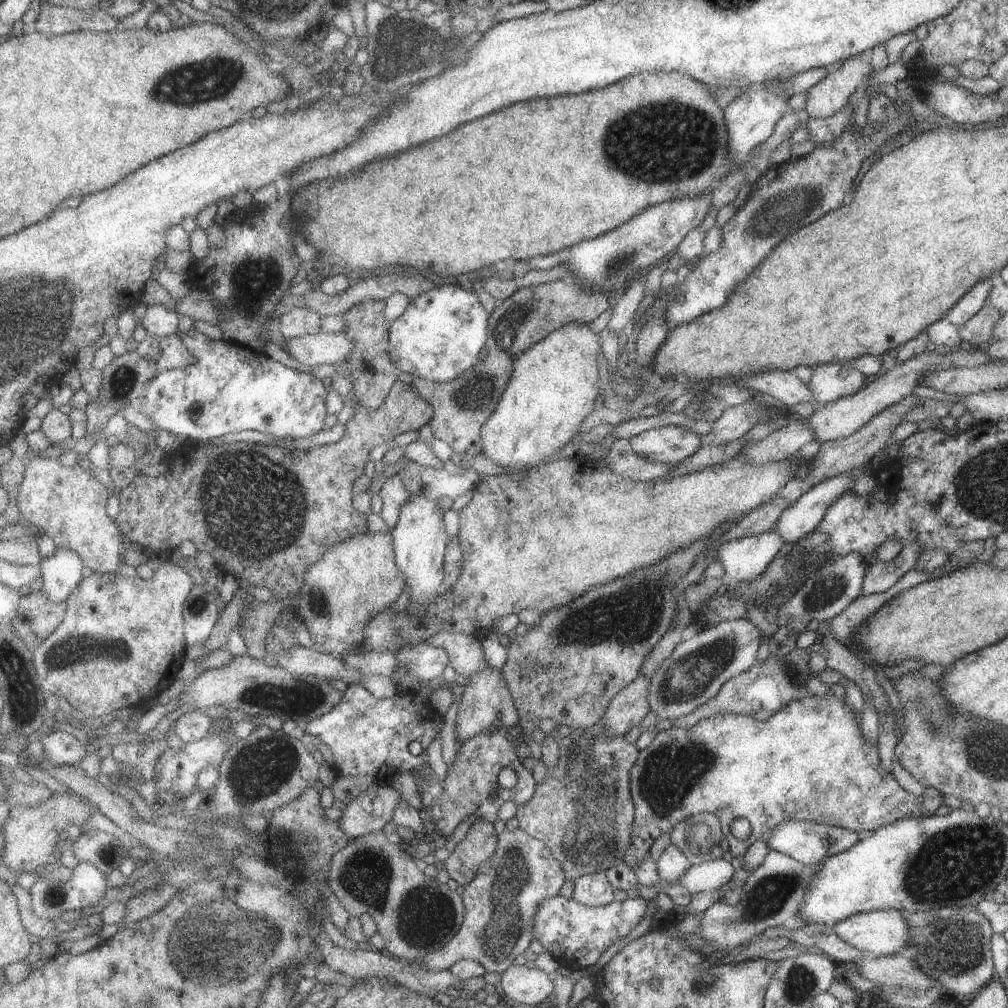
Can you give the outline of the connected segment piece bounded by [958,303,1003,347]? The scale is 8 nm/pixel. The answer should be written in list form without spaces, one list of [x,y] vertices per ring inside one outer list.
[[[992,304],[982,306],[978,314],[972,316],[964,326],[958,327],[963,346],[984,347],[990,344],[994,326],[1002,315],[1003,313]]]

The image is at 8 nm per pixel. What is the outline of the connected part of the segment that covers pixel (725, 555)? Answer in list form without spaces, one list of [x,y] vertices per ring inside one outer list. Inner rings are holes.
[[[772,531],[728,540],[718,548],[718,561],[732,583],[756,580],[776,558],[783,543],[782,536]]]

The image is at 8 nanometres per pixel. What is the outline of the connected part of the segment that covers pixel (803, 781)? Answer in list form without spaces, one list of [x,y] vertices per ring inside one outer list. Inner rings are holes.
[[[834,694],[830,696],[810,695],[810,698],[802,698],[802,700],[790,700],[790,704],[785,704],[778,714],[774,714],[772,718],[768,718],[764,722],[758,722],[752,716],[742,716],[741,714],[716,714],[712,718],[706,718],[706,720],[700,720],[696,723],[696,726],[692,728],[678,728],[672,727],[663,731],[660,731],[654,737],[654,740],[646,746],[644,749],[639,750],[638,760],[631,769],[631,793],[632,802],[634,802],[634,822],[632,822],[632,834],[630,834],[630,848],[624,854],[624,863],[631,866],[635,871],[638,866],[648,858],[649,850],[652,844],[666,832],[670,832],[679,821],[687,819],[692,815],[700,812],[710,812],[716,815],[721,822],[721,834],[724,835],[729,844],[729,852],[733,858],[740,858],[747,853],[749,847],[761,840],[767,843],[772,838],[772,832],[774,827],[778,824],[782,824],[784,821],[810,821],[810,822],[824,822],[828,826],[840,826],[854,832],[858,832],[861,835],[869,835],[872,832],[876,832],[878,828],[884,828],[889,824],[894,824],[898,820],[904,820],[904,818],[924,818],[924,816],[934,816],[936,810],[944,805],[944,796],[938,795],[936,797],[928,797],[926,795],[913,795],[912,793],[904,790],[900,784],[894,778],[894,775],[890,772],[886,772],[880,762],[880,756],[878,755],[878,746],[870,746],[866,740],[864,740],[864,734],[862,734],[861,726],[858,726],[856,722],[856,714],[852,710],[852,706],[848,702],[844,702],[844,699],[838,698]],[[734,818],[746,818],[750,822],[752,827],[752,833],[746,840],[737,840],[730,832],[730,822]]]

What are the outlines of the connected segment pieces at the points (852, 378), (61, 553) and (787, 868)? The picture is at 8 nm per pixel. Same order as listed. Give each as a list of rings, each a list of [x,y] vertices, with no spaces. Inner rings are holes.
[[[844,361],[813,368],[808,386],[812,390],[815,406],[822,406],[856,394],[868,381],[869,378],[860,370],[852,368],[849,361]]]
[[[57,548],[52,556],[44,559],[43,562],[44,590],[50,596],[52,602],[68,601],[74,592],[79,588],[81,582],[89,575],[90,569],[84,562],[82,556],[76,550],[66,550],[66,548]]]
[[[770,849],[764,862],[751,872],[751,876],[743,885],[742,895],[736,906],[718,901],[703,912],[701,937],[708,944],[713,946],[715,944],[717,955],[724,950],[729,954],[734,953],[750,938],[760,936],[767,928],[785,924],[788,918],[798,915],[798,908],[816,872],[818,872],[816,865],[802,864],[799,860]]]

